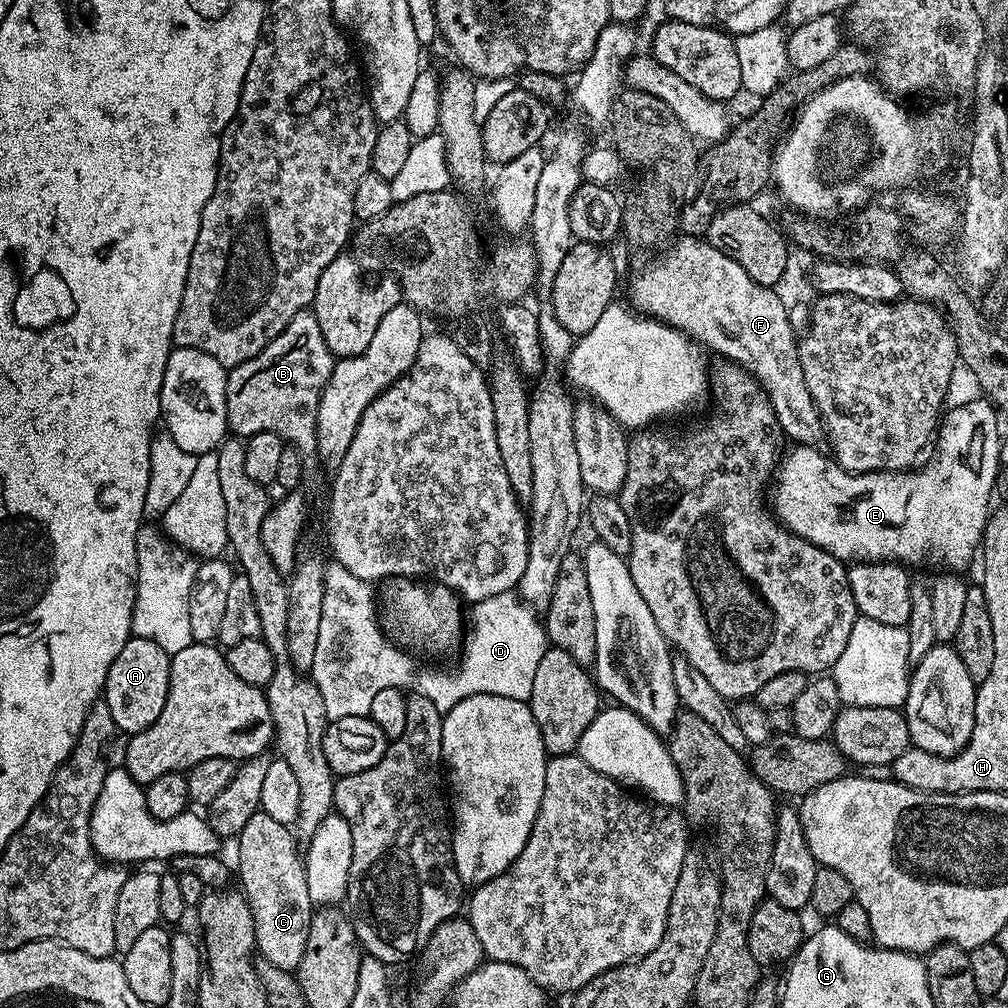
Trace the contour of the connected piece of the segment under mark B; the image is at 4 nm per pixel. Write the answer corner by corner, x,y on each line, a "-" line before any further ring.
312,311
299,312
286,326
278,338
271,340
254,358
234,366
228,372
226,382
226,418
228,432
236,434
241,428
244,434
269,432
278,434
285,445
295,446
301,456
316,456
316,431
318,430
318,402
322,402
322,390
332,373
334,357
322,338
322,329
318,327
318,318

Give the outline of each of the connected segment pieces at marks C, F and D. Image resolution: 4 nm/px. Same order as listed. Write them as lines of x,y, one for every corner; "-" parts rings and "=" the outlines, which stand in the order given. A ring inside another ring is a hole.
258,811
246,826
242,826
238,837
240,843
240,884
239,887
248,899
248,905
254,918
254,934
256,935
256,950
261,957
291,972
302,962
302,954
306,954
306,938
310,930
310,922
314,905
307,890
307,874
302,852
296,849
298,843
293,829
282,822
274,822
270,814
=
681,235
657,256
660,256
657,260
650,261
645,268
640,268
633,274
632,281
628,284
631,307
637,313
660,320
671,328
677,328
679,332
687,332
705,349
713,348
724,355
721,357
727,361
739,364
756,378
768,395
768,401
780,423
781,433
787,439
789,436
796,444
819,445
819,440
823,441
826,436
824,424
820,420
820,411
814,406
814,398
810,398
810,390
806,388
800,361
798,332
792,327
788,317
789,305
780,301
777,289
754,282
754,278
750,278
750,274
746,274
746,270
742,270
742,266
734,262
734,258
722,254
722,250
718,250
704,238
=
329,563
324,570
318,650
314,653
314,666
310,673
318,690
322,690
328,719
367,716
378,690
387,688
415,689
419,695
430,698
442,714
474,694
531,701
534,673
538,670
538,662
542,662
542,654
550,647
545,625
541,617
540,620
536,617
539,616
537,609
525,604
515,591
477,600
471,608
470,627
463,637
456,668
449,672
444,668
416,669
413,653
386,635
378,615
378,596
373,585
350,574
346,566

